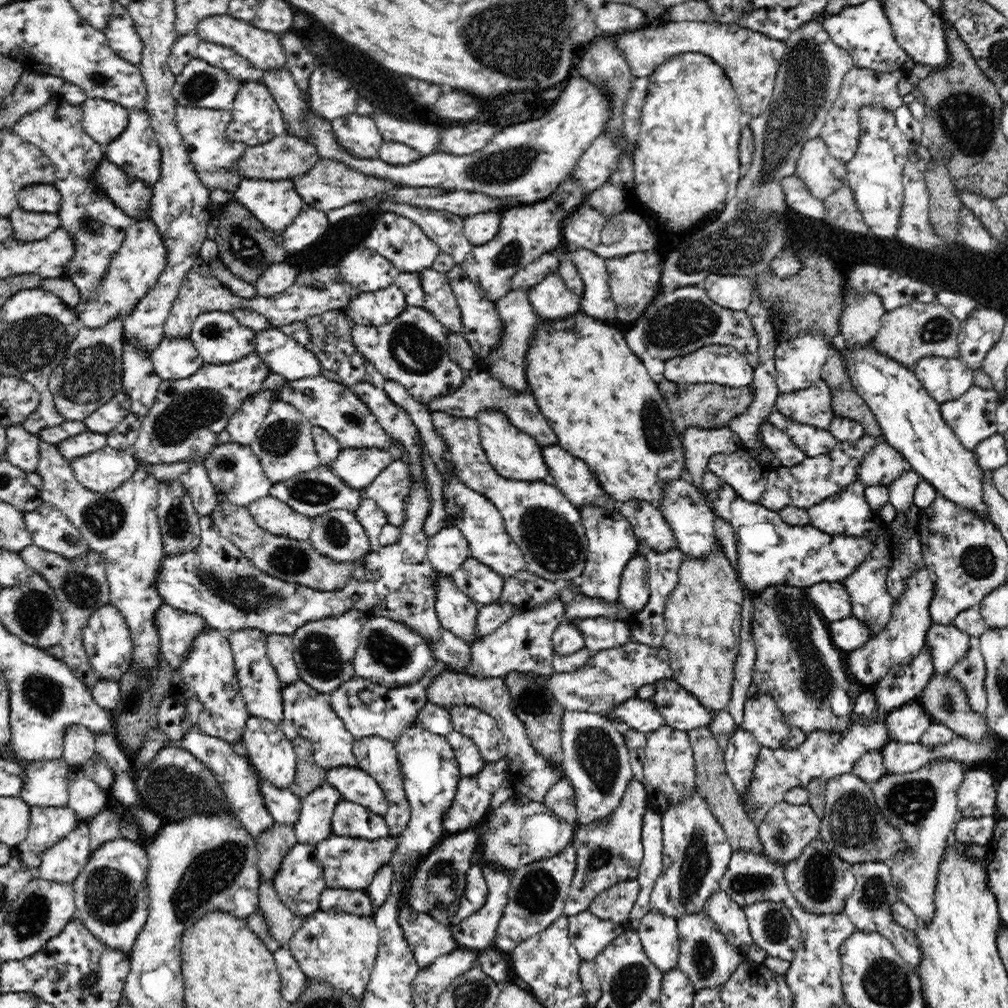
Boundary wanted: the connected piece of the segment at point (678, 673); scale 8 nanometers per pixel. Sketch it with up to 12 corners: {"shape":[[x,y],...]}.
{"shape":[[720,542],[686,557],[666,601],[672,679],[704,708],[731,699],[739,574]]}

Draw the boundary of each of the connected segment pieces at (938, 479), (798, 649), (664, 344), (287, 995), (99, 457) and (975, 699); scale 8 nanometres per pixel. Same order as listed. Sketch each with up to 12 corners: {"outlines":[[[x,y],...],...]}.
{"outlines":[[[842,350],[854,390],[946,500],[989,516],[984,474],[913,370]],[[806,590],[753,598],[753,683],[782,719],[843,733],[851,684]],[[701,285],[657,295],[640,317],[656,360],[730,345],[756,368],[746,311]],[[273,948],[283,999],[292,1004],[308,978],[289,948]],[[108,445],[71,461],[77,481],[108,492],[139,467]],[[978,644],[946,673],[970,708],[983,713],[986,667]]]}

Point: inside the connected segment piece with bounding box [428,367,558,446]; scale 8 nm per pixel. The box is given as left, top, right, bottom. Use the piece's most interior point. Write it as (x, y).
(479, 391)

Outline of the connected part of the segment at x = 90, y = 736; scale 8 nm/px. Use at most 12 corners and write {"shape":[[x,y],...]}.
{"shape":[[80,725],[67,726],[63,759],[83,764],[95,752],[95,736]]}

